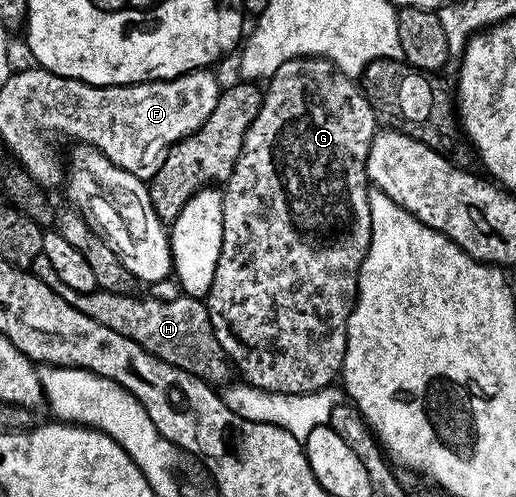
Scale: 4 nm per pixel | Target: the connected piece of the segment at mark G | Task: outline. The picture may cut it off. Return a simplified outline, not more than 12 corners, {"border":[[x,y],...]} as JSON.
{"border":[[285,62],[225,181],[207,313],[254,388],[340,379],[375,111]]}

